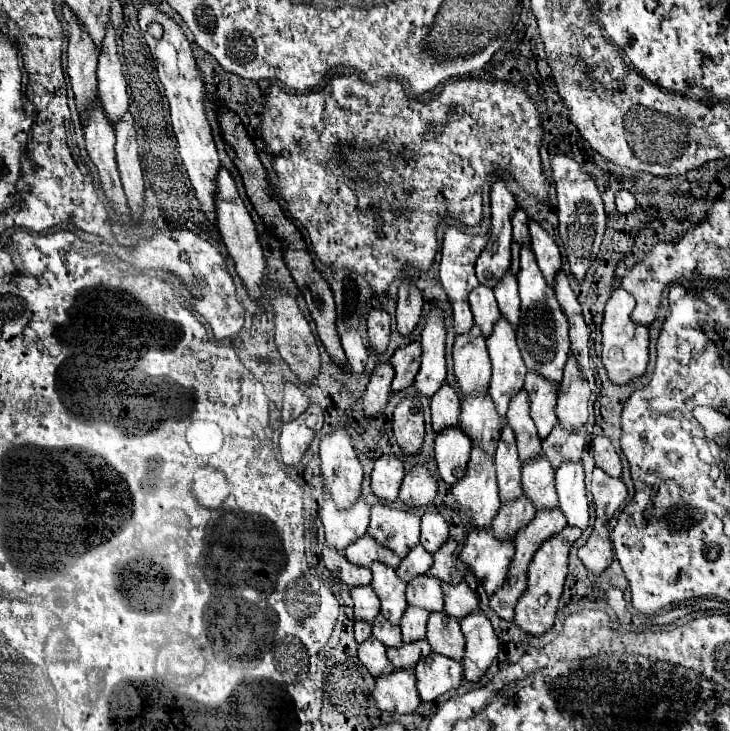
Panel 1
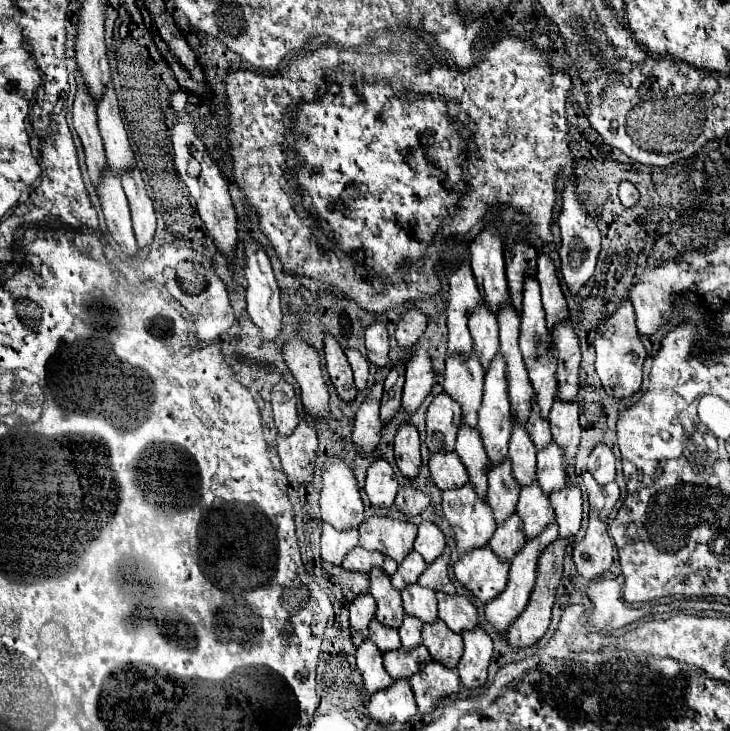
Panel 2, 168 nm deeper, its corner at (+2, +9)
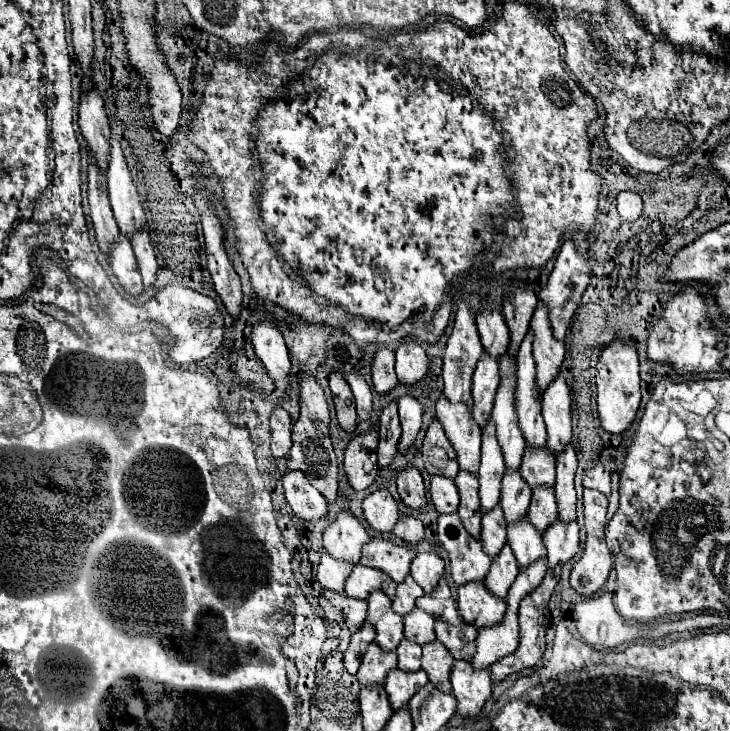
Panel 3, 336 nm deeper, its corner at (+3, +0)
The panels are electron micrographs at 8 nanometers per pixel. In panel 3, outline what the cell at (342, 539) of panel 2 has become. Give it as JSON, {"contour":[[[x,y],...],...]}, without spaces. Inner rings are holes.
{"contour":[[[324,552],[320,558],[320,564],[318,564],[318,580],[324,588],[344,592],[344,582],[348,578],[348,574],[352,572],[352,568],[354,568],[352,562],[336,560],[336,558],[328,556],[328,552]]]}

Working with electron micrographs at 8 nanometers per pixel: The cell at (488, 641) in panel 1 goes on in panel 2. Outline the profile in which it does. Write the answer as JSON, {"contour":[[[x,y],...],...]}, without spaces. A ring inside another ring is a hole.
{"contour":[[[481,627],[463,633],[463,655],[457,665],[463,687],[477,689],[485,685],[491,655],[493,655],[493,643]]]}

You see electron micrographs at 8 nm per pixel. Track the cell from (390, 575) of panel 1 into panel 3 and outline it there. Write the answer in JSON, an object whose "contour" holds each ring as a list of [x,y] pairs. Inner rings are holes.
{"contour":[[[376,590],[368,598],[368,622],[376,628],[376,642],[382,650],[396,650],[400,640],[404,638],[402,618],[392,612],[390,598]]]}

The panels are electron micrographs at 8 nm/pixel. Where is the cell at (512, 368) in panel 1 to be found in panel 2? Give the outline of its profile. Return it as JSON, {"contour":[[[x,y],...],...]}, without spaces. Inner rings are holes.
{"contour":[[[497,355],[485,375],[483,403],[479,407],[479,431],[491,463],[489,469],[505,461],[511,427],[505,361],[501,359],[501,355]]]}

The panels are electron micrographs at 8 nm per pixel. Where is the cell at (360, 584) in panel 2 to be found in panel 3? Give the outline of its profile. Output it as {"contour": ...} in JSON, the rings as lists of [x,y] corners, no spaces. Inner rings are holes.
{"contour":[[[324,590],[324,596],[344,614],[344,622],[350,628],[350,632],[358,630],[360,624],[366,620],[366,600],[356,600],[346,596],[344,592],[332,590]]]}

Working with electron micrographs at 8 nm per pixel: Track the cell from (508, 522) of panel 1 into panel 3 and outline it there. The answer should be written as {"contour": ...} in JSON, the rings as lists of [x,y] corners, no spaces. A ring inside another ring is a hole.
{"contour":[[[508,544],[498,552],[498,556],[492,560],[490,572],[486,574],[486,586],[490,588],[490,592],[494,592],[496,596],[504,598],[510,584],[514,582],[514,578],[518,576],[518,564],[516,564],[516,556],[512,556],[512,548],[508,548]]]}

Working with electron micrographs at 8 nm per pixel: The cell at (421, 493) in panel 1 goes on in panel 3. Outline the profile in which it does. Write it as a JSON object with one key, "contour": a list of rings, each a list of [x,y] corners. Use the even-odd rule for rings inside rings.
{"contour":[[[402,514],[392,532],[406,542],[420,542],[424,538],[424,524],[412,514]]]}

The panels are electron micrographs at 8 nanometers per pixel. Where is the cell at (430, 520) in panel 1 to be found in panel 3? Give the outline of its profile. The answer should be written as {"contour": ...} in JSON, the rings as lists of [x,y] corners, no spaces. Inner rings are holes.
{"contour":[[[434,550],[418,552],[412,560],[410,574],[422,586],[424,592],[432,592],[438,584],[438,578],[444,574],[444,560]]]}

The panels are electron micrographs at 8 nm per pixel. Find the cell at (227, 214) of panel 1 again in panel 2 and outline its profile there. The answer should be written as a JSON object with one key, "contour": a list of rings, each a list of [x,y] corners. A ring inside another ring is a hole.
{"contour":[[[245,241],[245,279],[247,279],[247,313],[261,329],[265,341],[275,341],[281,333],[281,303],[279,287],[269,263],[269,257],[255,241]]]}

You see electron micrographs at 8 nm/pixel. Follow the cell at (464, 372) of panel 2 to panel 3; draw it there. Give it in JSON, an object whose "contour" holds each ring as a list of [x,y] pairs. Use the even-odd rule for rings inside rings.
{"contour":[[[444,394],[436,402],[436,418],[452,442],[460,470],[478,472],[480,464],[480,426],[466,404],[452,404]]]}

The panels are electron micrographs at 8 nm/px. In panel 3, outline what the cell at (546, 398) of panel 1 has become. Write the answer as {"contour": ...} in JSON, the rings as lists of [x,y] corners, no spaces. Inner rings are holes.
{"contour":[[[526,448],[522,458],[522,478],[534,486],[554,486],[554,456],[548,454],[548,448]]]}

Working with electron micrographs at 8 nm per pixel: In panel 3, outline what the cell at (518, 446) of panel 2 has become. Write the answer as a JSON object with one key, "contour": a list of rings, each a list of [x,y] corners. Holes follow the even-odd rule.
{"contour":[[[506,470],[504,480],[502,480],[502,494],[500,494],[500,504],[504,510],[506,522],[514,522],[522,518],[528,512],[530,498],[532,498],[532,488],[520,476],[520,472]]]}

